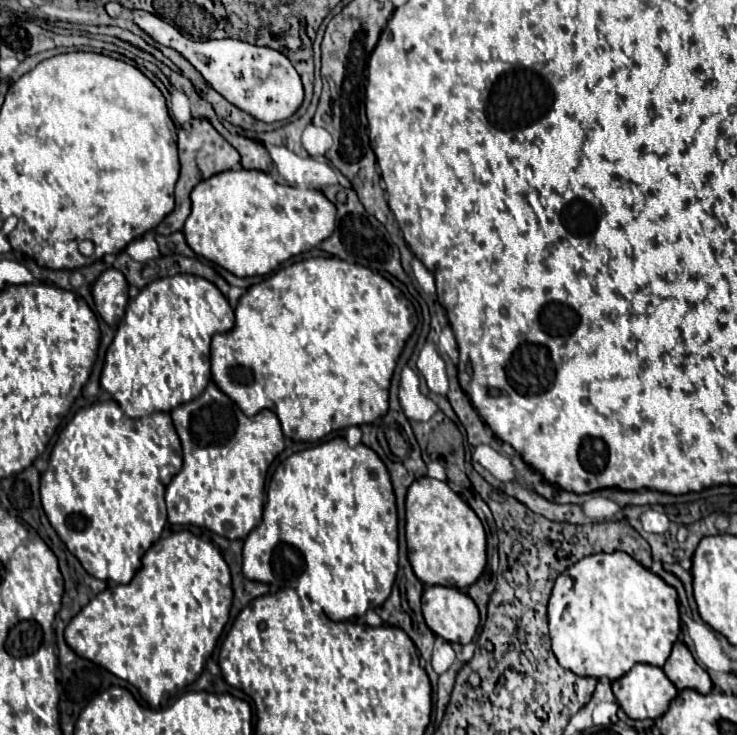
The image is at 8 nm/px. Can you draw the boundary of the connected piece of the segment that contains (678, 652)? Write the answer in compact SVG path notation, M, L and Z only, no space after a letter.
M675 643L667 663L663 665L663 671L677 689L695 689L705 695L713 687L707 671L695 663L685 643Z

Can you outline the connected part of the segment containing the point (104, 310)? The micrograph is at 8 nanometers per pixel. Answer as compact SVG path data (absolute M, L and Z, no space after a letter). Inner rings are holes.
M107 269L105 273L101 273L99 279L93 283L91 295L101 319L107 325L115 327L123 319L127 299L129 299L127 281L123 273L117 269Z

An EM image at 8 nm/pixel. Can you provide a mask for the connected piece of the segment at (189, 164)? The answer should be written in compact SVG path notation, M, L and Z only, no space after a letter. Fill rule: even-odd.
M191 119L189 123L183 123L179 129L179 159L181 159L181 177L175 187L175 209L161 221L161 225L155 229L157 235L171 235L175 231L181 231L189 213L191 213L191 191L193 187L209 179L215 173L227 171L227 169L237 169L239 167L239 153L237 149L227 143L205 119Z

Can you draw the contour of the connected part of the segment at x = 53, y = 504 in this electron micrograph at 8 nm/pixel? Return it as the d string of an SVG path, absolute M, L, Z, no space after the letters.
M101 401L83 407L59 433L49 457L49 467L41 475L41 505L67 549L79 559L83 569L97 579L129 583L141 567L145 551L161 537L168 518L165 489L181 469L181 441L173 427L171 411L157 411L147 401L143 417L127 417L115 401Z

